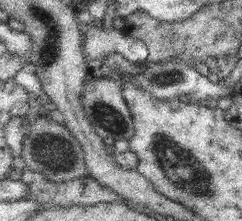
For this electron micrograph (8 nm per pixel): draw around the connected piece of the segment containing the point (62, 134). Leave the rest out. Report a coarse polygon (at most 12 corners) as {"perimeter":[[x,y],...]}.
{"perimeter":[[40,114],[23,139],[29,169],[52,181],[88,175],[85,150]]}

